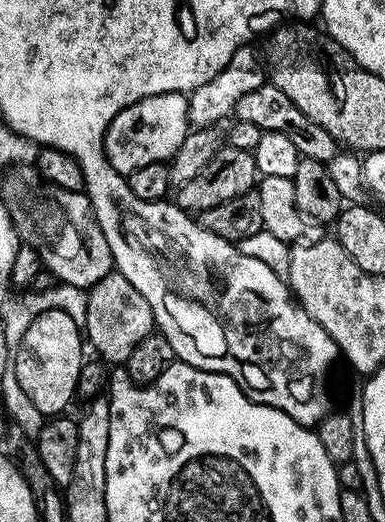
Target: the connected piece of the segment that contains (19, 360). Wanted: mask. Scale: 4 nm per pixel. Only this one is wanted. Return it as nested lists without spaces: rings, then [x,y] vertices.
[[[63,310],[45,311],[39,316],[32,316],[29,327],[25,331],[24,338],[21,339],[20,350],[16,355],[16,373],[17,382],[25,394],[39,412],[44,415],[59,415],[64,412],[63,409],[71,400],[77,397],[79,388],[79,376],[82,375],[82,369],[85,364],[83,357],[83,345],[85,349],[85,337],[81,332],[80,325],[74,322]]]

